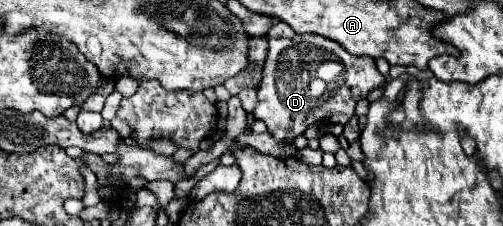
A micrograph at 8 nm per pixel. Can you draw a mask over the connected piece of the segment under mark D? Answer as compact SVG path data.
M277 21L267 33L267 39L269 55L253 115L263 121L269 133L279 141L293 141L313 123L345 125L353 117L355 103L385 83L373 59L349 55L339 43L321 35L299 35L283 21Z

